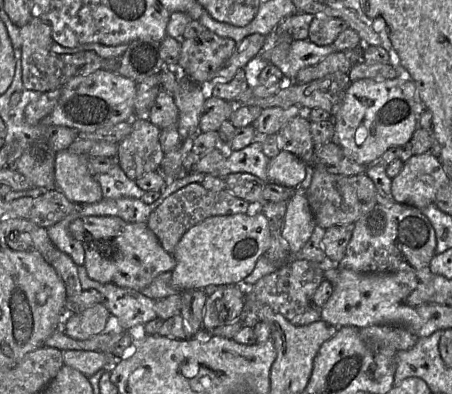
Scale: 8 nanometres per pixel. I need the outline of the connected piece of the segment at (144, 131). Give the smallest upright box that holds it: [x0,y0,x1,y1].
[117,116,165,180]

